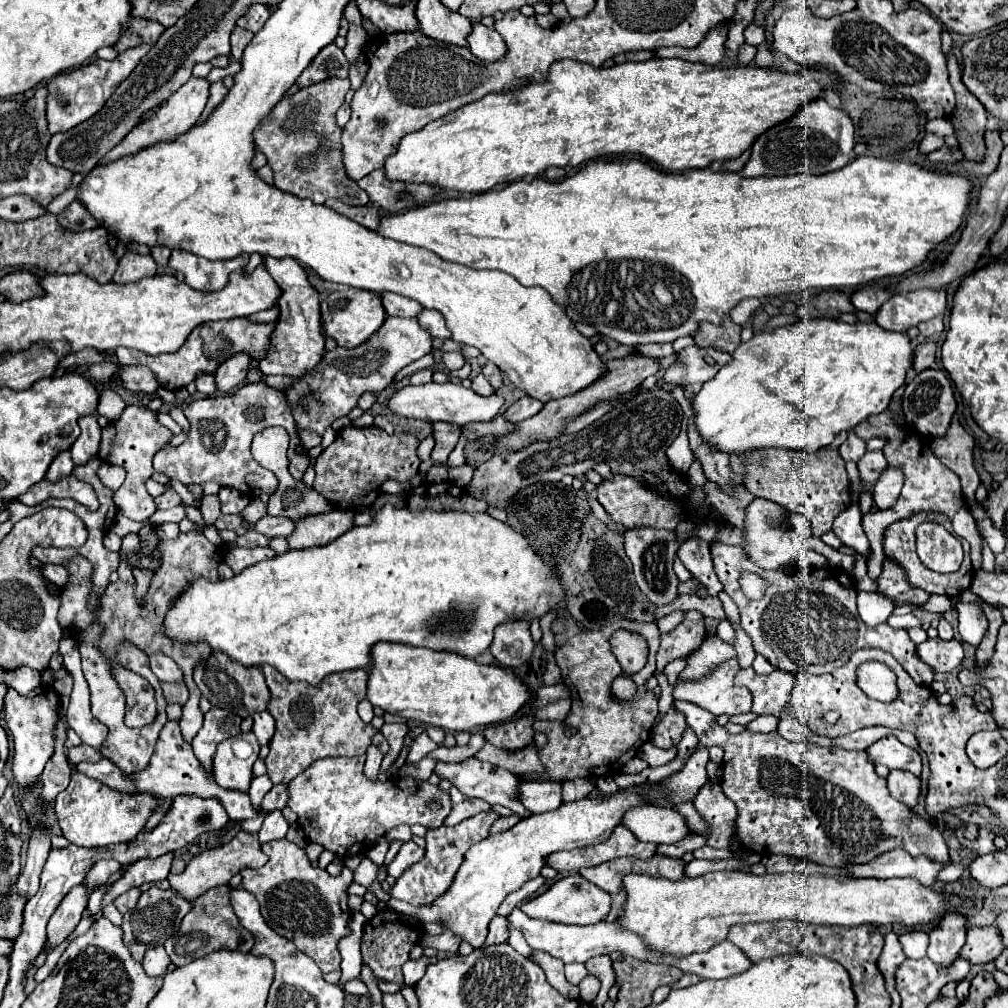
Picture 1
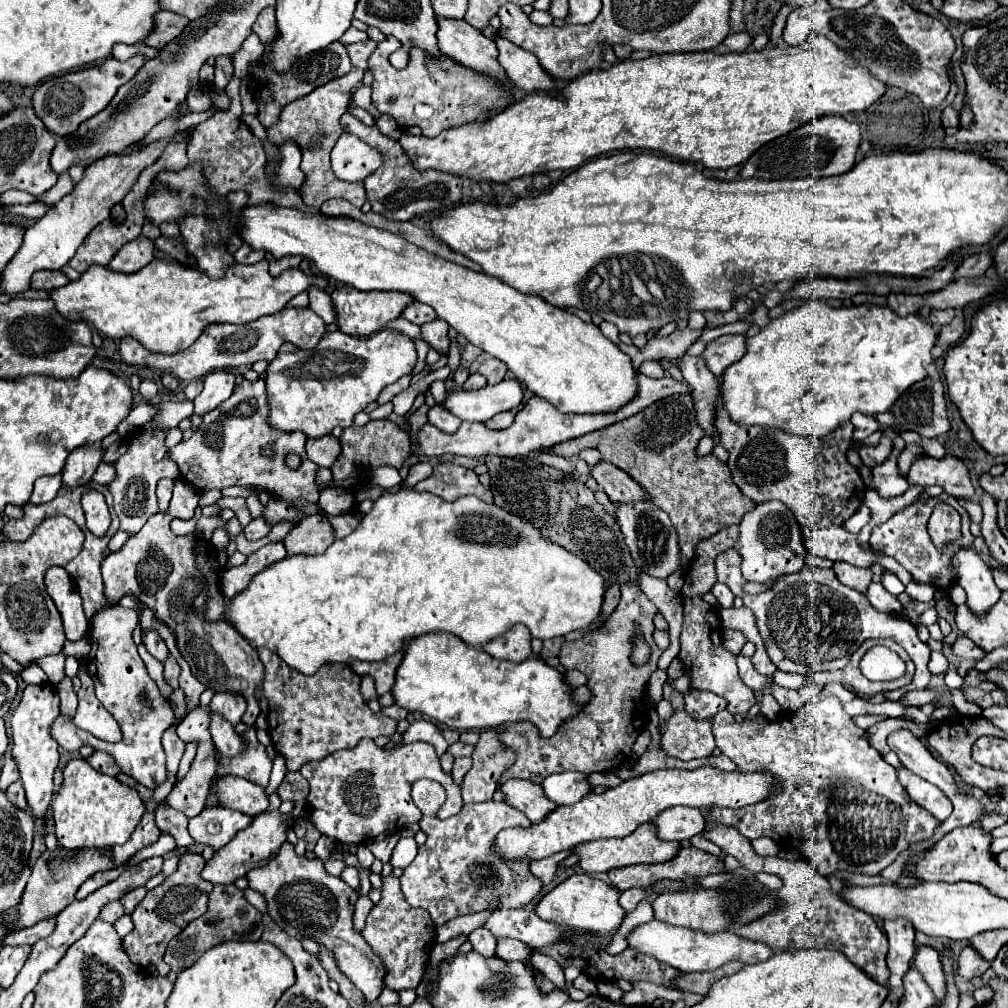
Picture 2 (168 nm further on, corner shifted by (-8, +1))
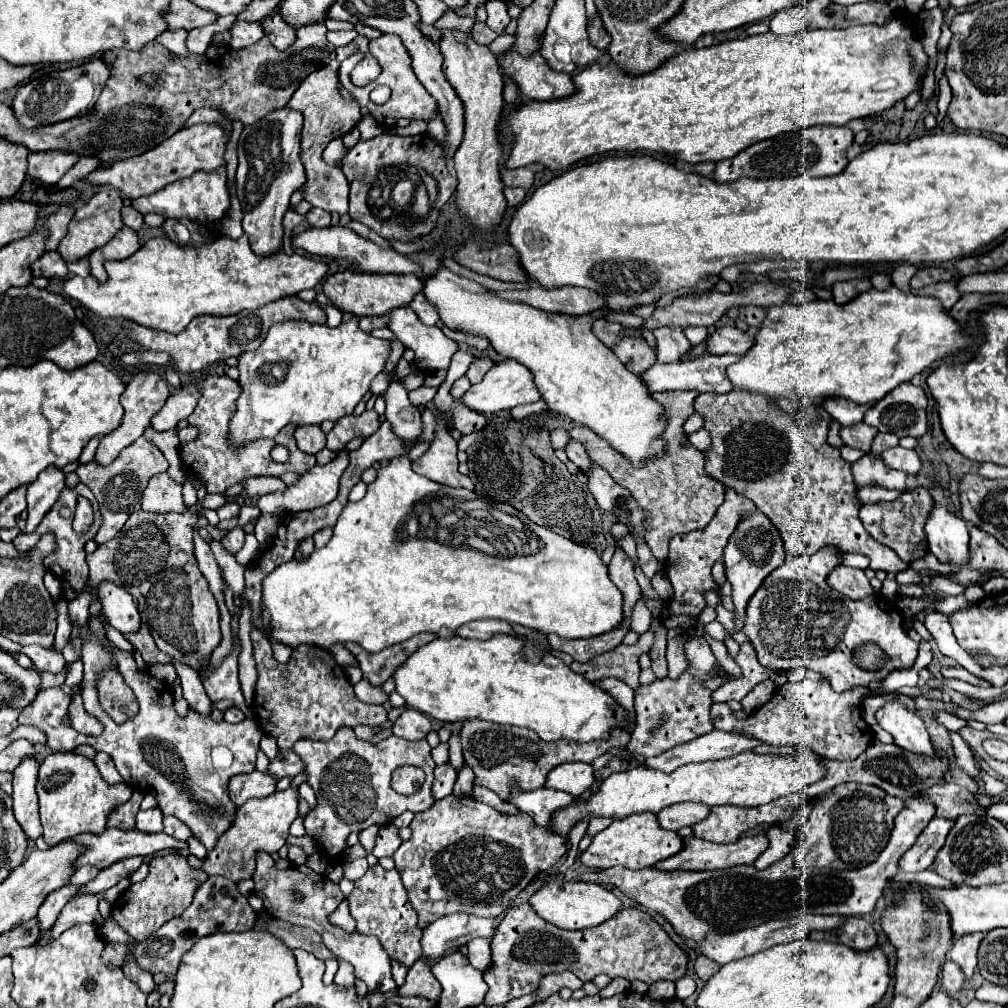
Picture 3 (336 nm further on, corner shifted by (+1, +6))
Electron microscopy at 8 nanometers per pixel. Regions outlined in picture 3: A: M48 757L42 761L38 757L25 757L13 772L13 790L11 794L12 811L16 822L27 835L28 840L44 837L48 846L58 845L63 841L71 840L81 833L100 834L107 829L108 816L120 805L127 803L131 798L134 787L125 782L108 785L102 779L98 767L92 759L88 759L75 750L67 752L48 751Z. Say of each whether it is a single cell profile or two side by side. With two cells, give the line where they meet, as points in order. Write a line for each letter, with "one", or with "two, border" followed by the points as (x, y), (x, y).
A: two, border (38, 760), (35, 793), (37, 795), (38, 818), (42, 827), (42, 835)

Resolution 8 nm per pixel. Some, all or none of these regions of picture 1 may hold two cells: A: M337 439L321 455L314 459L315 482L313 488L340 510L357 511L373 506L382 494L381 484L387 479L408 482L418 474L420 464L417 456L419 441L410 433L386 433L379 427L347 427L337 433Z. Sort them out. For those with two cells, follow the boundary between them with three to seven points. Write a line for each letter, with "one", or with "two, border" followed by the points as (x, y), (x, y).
A: one

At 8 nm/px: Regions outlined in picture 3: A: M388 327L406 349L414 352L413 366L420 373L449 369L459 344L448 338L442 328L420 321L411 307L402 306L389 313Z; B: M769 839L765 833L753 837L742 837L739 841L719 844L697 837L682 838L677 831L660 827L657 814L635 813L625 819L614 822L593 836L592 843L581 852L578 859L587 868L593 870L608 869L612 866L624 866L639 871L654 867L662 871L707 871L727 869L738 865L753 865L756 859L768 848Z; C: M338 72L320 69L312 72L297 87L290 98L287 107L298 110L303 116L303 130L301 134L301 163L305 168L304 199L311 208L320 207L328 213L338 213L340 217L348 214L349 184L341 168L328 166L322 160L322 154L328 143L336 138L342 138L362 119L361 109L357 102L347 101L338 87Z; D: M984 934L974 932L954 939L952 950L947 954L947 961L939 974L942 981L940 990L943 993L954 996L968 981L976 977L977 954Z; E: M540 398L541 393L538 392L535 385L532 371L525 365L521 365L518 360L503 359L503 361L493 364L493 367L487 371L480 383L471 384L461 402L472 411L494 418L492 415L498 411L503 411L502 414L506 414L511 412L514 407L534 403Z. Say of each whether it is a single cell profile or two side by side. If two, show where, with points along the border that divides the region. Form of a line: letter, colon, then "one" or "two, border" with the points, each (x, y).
A: one
B: two, border (684, 839), (679, 851), (663, 858), (653, 866)
C: one
D: two, border (947, 960), (951, 960), (958, 966), (966, 982)
E: one

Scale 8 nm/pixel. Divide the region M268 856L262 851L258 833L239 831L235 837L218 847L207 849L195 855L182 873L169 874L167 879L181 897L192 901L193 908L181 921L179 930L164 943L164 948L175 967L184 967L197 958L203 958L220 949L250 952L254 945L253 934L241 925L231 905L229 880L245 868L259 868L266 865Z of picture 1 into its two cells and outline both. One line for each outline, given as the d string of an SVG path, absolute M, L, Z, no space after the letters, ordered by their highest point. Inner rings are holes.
M239 831L235 837L218 847L213 849L207 849L203 852L195 855L187 867L185 867L182 873L178 875L169 874L167 879L173 889L176 889L177 893L181 897L188 898L188 901L195 901L196 897L200 897L205 891L218 887L218 885L228 885L229 880L233 876L240 874L240 871L245 868L259 868L266 865L268 856L262 851L262 844L259 841L258 833L245 833L245 831Z
M218 885L205 891L192 901L193 908L181 921L179 930L164 943L164 948L175 967L184 967L197 958L203 958L220 949L250 952L254 945L253 934L241 925L231 905L230 885Z

